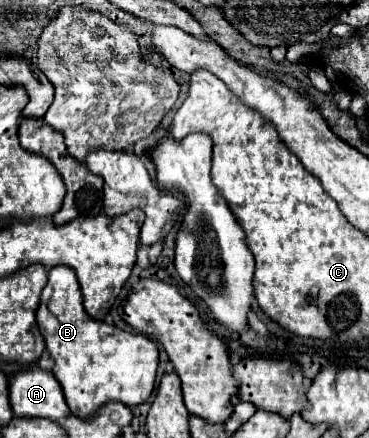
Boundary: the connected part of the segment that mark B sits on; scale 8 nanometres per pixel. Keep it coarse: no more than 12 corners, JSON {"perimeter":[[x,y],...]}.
{"perimeter":[[69,266],[37,326],[75,416],[151,396],[157,344],[91,318]]}

